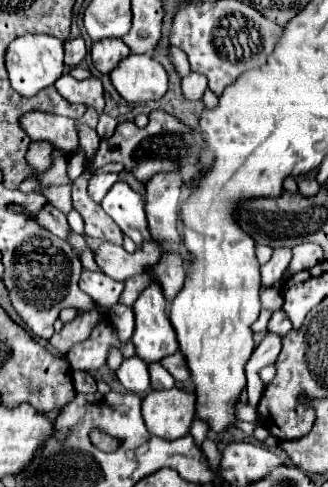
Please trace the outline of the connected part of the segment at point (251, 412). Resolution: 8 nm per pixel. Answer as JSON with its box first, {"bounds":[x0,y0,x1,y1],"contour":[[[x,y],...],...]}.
{"bounds":[236,399,258,423],"contour":[[[238,399],[238,401],[236,401],[236,419],[254,423],[254,421],[258,421],[258,413],[256,413],[254,407],[250,407],[250,405],[246,405],[246,403],[242,403],[242,401]]]}

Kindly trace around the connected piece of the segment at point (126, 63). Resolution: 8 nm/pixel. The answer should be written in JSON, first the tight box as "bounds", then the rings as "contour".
{"bounds":[112,53,168,103],"contour":[[[130,53],[112,73],[112,85],[128,103],[158,101],[168,91],[166,69],[150,55]]]}

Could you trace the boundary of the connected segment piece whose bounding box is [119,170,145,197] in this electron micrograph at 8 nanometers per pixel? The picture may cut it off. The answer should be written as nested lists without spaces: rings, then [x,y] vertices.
[[[123,170],[119,173],[119,179],[127,182],[135,191],[145,197],[144,184],[139,182],[129,171]]]

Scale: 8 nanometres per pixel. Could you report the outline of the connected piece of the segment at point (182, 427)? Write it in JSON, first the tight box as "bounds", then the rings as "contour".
{"bounds":[142,387,196,441],"contour":[[[178,387],[152,391],[142,399],[142,415],[152,435],[174,441],[188,435],[196,415],[196,397]]]}

